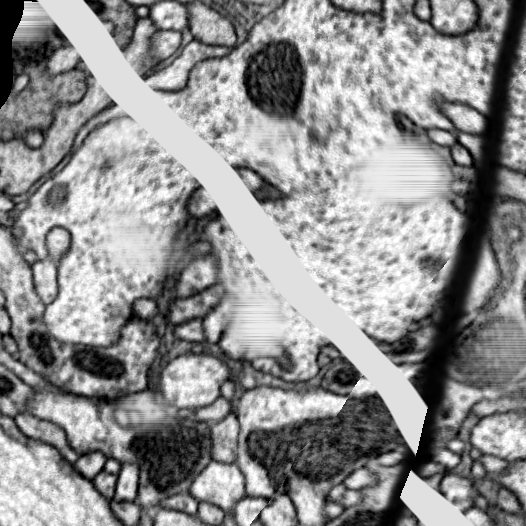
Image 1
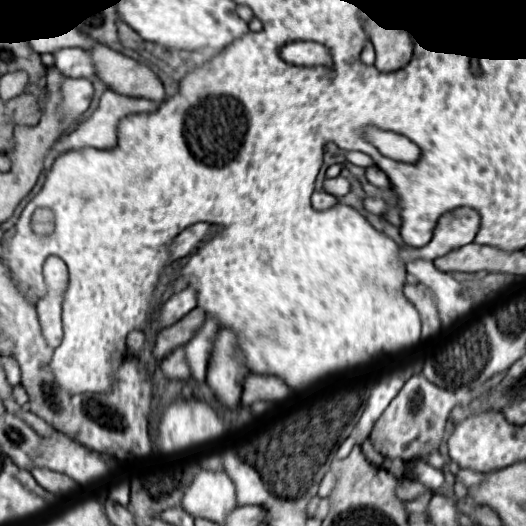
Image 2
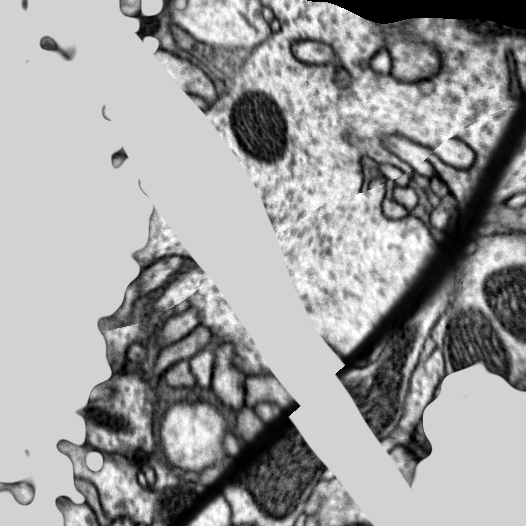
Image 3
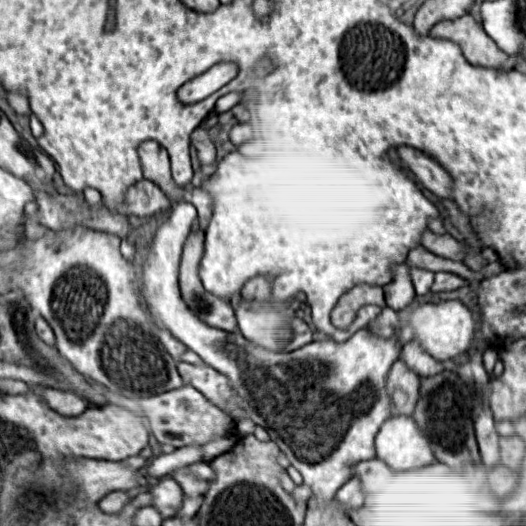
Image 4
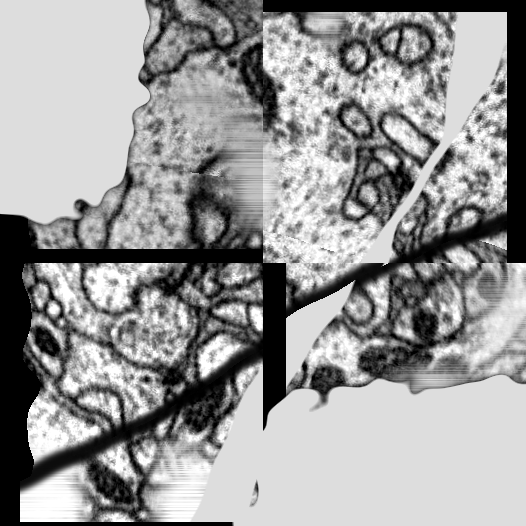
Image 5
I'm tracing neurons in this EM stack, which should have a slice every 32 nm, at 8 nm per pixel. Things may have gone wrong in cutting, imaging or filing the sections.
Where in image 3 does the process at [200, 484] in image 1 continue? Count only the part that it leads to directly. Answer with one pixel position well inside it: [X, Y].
[209, 516]

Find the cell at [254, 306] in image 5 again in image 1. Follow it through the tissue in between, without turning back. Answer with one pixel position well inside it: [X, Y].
[215, 323]

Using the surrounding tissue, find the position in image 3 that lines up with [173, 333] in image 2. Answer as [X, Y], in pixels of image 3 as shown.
[179, 347]

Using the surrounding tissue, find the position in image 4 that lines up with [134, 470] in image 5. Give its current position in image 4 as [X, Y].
[518, 498]

